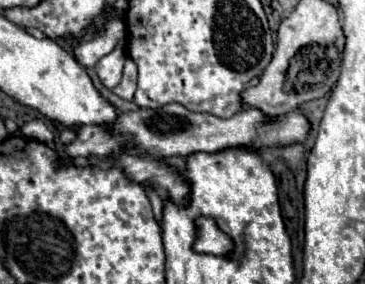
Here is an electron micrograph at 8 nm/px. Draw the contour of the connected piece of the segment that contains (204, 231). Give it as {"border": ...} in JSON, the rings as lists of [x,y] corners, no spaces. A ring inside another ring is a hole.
{"border":[[[200,216],[196,220],[196,240],[194,252],[212,254],[212,256],[230,256],[234,250],[234,242],[228,234],[224,234],[212,218]]]}

